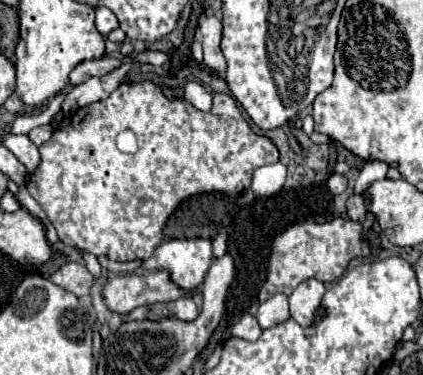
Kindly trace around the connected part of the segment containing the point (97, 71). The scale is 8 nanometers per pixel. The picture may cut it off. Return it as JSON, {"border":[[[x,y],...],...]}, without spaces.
{"border":[[[105,56],[105,58],[99,58],[99,60],[89,60],[89,62],[81,62],[77,64],[77,68],[69,74],[69,82],[73,86],[85,82],[87,78],[91,76],[105,76],[109,74],[111,70],[119,68],[121,66],[121,60],[117,58],[111,58],[111,56]]]}

